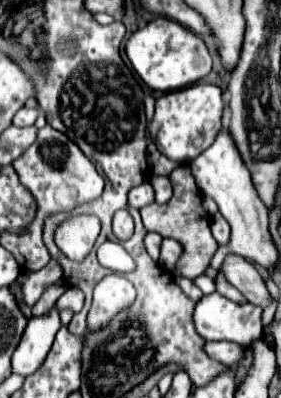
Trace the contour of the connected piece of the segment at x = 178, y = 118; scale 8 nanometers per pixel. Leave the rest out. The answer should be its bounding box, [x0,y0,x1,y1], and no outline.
[151,83,223,163]

